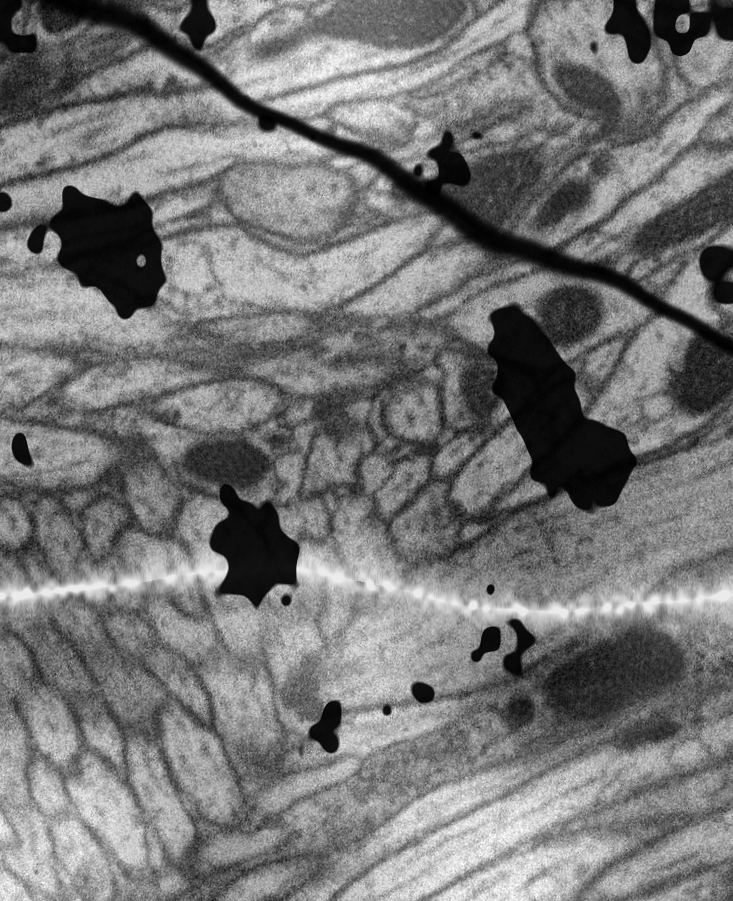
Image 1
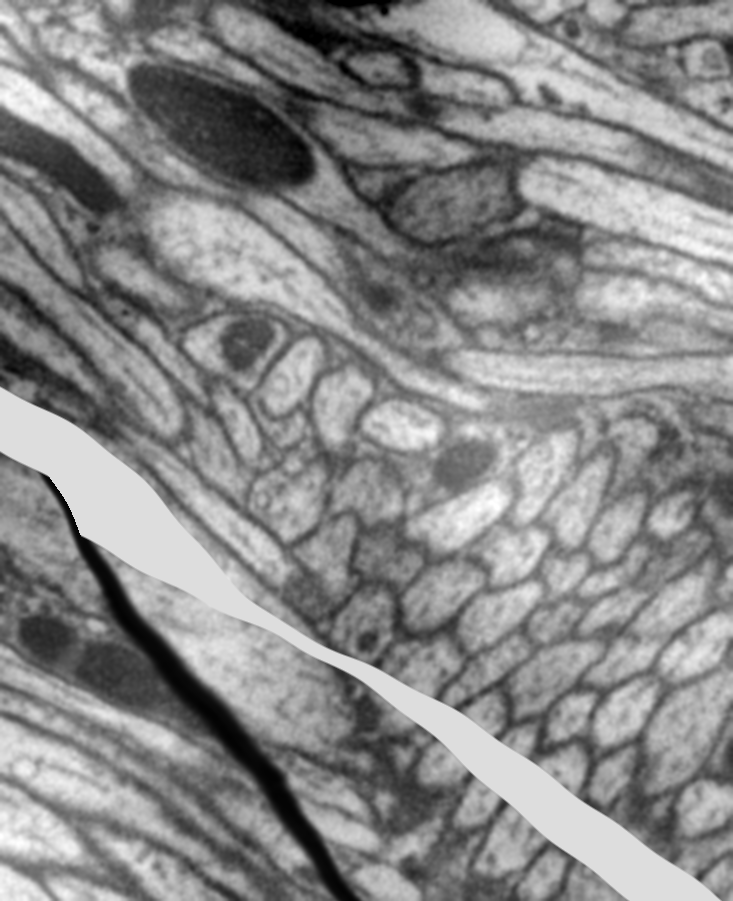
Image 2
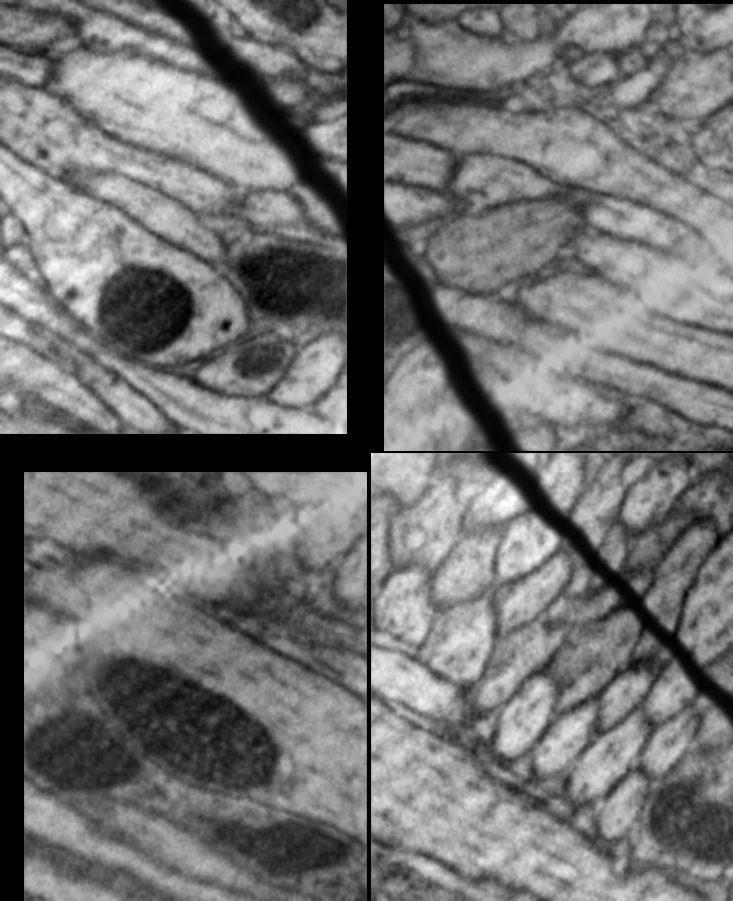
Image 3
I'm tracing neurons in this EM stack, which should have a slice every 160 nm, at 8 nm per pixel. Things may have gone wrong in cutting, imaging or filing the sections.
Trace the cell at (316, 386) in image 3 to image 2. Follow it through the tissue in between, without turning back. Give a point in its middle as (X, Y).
(294, 376)

